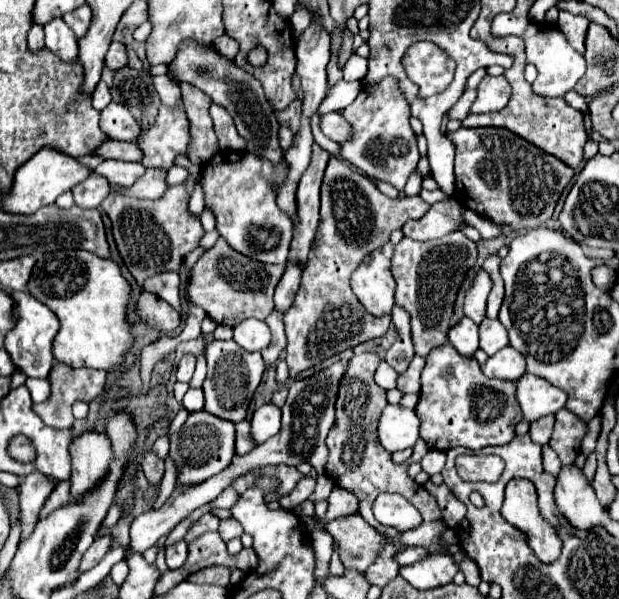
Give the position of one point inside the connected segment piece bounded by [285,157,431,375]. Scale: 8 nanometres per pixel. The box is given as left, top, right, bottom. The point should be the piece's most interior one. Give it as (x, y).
(356, 218)

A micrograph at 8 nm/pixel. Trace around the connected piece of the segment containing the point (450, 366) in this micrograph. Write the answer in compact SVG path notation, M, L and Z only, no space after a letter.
M451 343L439 345L425 359L415 413L421 419L421 439L429 449L439 451L459 445L475 451L487 445L505 445L515 437L515 425L523 419L515 399L515 381L485 377L481 365L473 357L459 355Z

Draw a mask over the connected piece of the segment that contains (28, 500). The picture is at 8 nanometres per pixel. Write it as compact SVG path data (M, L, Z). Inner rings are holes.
M31 473L23 479L21 491L21 539L33 533L33 525L37 525L39 511L43 509L47 497L55 489L53 479L47 479L41 473Z

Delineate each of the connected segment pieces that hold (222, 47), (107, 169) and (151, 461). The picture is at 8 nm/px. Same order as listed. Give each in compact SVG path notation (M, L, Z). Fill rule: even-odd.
M223 35L223 37L219 37L217 41L215 41L215 45L213 45L215 49L217 49L217 53L219 55L223 55L225 59L229 59L229 61L233 61L233 57L237 55L237 49L239 49L239 45L237 43L233 43L233 39L229 39L227 35Z
M103 161L101 165L95 167L95 173L103 175L113 187L129 187L145 173L145 167L141 163Z
M147 451L141 465L143 465L143 473L145 473L147 481L151 483L151 489L157 487L161 483L161 479L163 479L163 461L157 459L151 451Z

